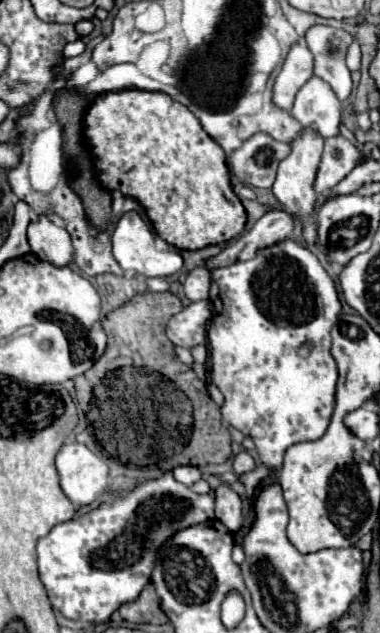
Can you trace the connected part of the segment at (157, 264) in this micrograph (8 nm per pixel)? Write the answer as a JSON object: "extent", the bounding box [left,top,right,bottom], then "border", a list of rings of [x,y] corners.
{"extent":[111,210,183,278],"border":[[[131,210],[131,212],[125,212],[117,226],[115,226],[115,232],[111,236],[111,242],[113,242],[113,256],[115,260],[119,262],[119,266],[123,270],[131,270],[131,272],[137,272],[141,274],[143,278],[151,278],[151,276],[171,276],[175,274],[177,270],[181,270],[183,266],[183,258],[181,254],[175,250],[174,247],[167,244],[161,237],[159,237],[149,224],[139,216],[139,212]]]}

